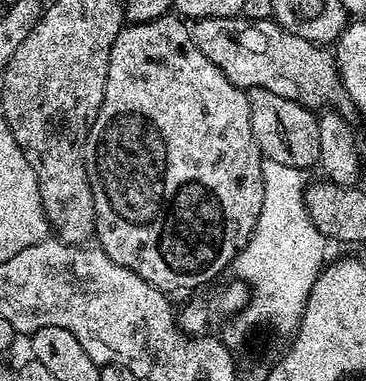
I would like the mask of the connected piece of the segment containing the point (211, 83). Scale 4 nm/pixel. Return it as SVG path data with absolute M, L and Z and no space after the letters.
M164 16L152 22L124 25L117 40L113 40L109 76L105 80L105 96L89 128L87 143L83 149L89 184L93 188L98 245L114 262L137 272L137 276L141 276L149 284L164 292L195 290L198 286L213 281L226 266L228 269L243 249L243 245L251 238L251 232L261 216L261 204L265 200L265 184L261 172L263 158L253 140L247 90L242 86L234 86L221 72L221 68L217 68L201 53L201 48L193 44L188 23L182 17L171 17Z

